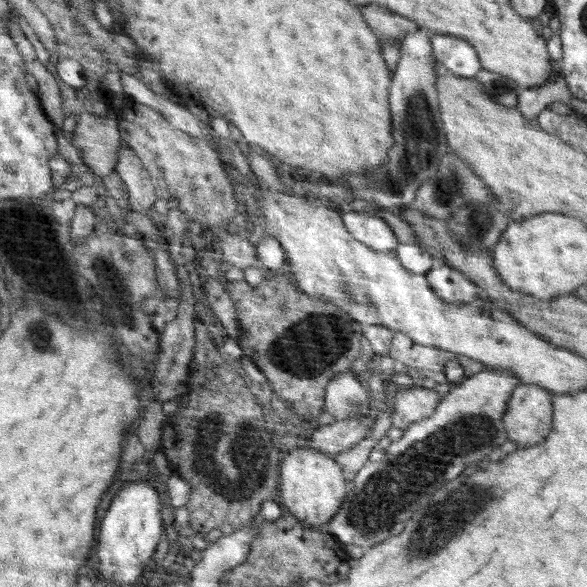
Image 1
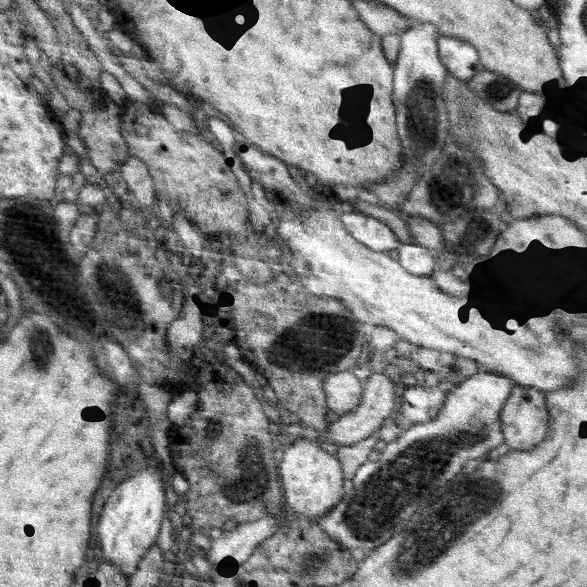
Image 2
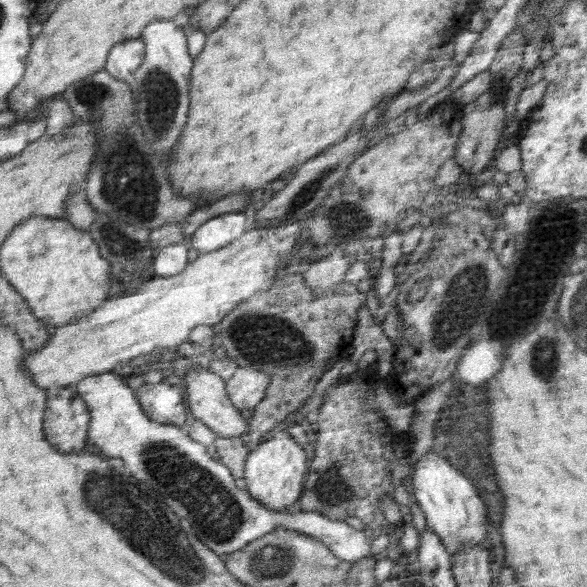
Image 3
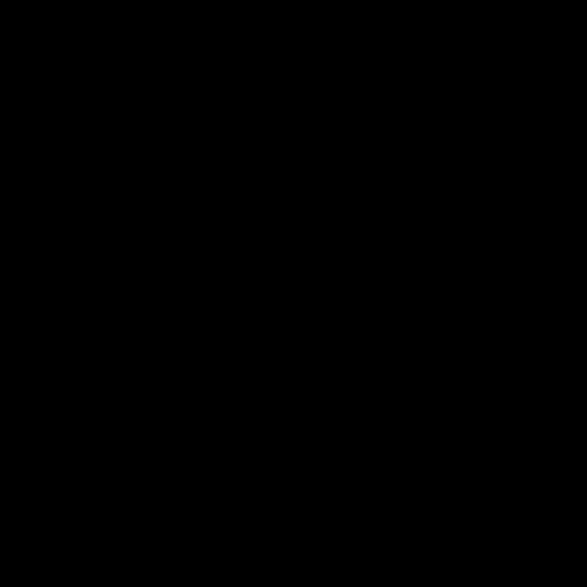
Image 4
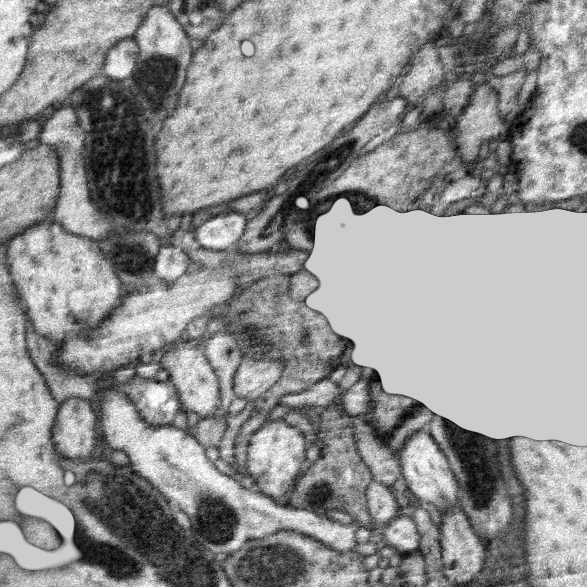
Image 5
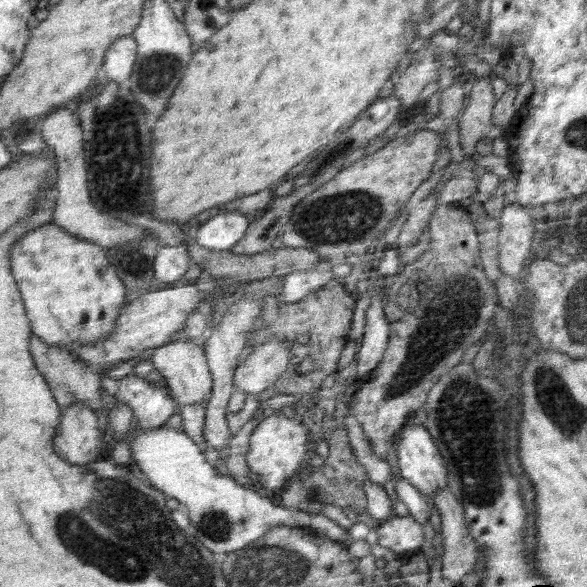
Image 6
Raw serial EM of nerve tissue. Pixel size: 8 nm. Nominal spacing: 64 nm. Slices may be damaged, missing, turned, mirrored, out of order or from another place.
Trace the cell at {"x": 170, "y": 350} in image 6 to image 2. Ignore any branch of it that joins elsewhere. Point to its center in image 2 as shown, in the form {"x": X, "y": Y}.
{"x": 380, "y": 400}

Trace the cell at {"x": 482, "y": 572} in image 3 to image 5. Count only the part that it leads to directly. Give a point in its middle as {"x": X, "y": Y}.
{"x": 463, "y": 554}

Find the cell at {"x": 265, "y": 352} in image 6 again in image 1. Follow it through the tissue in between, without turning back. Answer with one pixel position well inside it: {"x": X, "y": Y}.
{"x": 346, "y": 399}

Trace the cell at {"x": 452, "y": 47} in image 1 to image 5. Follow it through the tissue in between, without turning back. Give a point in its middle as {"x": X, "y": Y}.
{"x": 118, "y": 66}

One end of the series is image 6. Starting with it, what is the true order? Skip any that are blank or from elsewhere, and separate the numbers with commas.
6, 5, 3, 2, 1

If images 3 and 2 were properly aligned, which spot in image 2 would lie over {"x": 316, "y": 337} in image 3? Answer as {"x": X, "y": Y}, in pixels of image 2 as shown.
{"x": 270, "y": 337}

